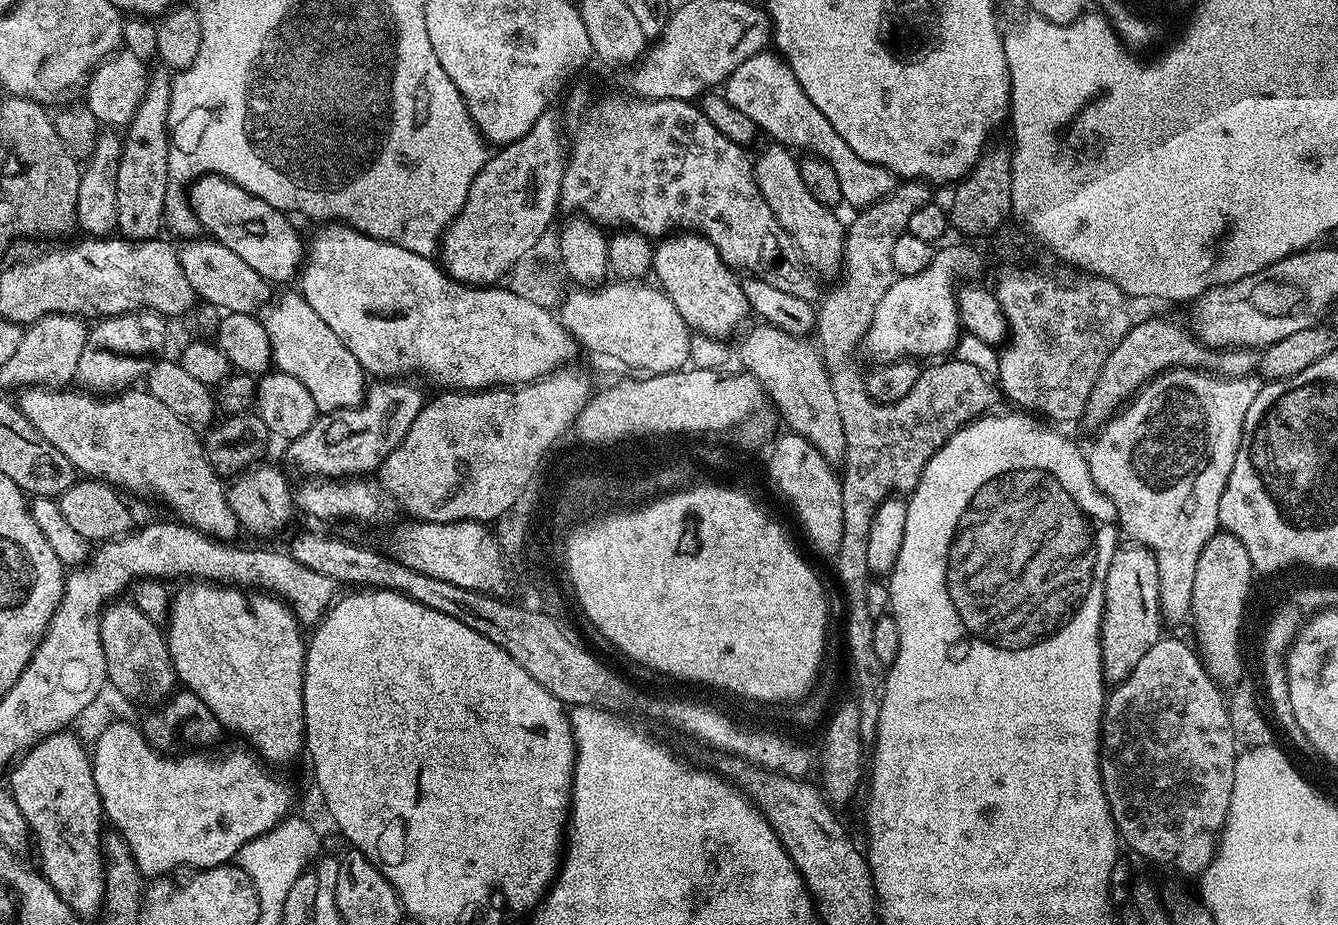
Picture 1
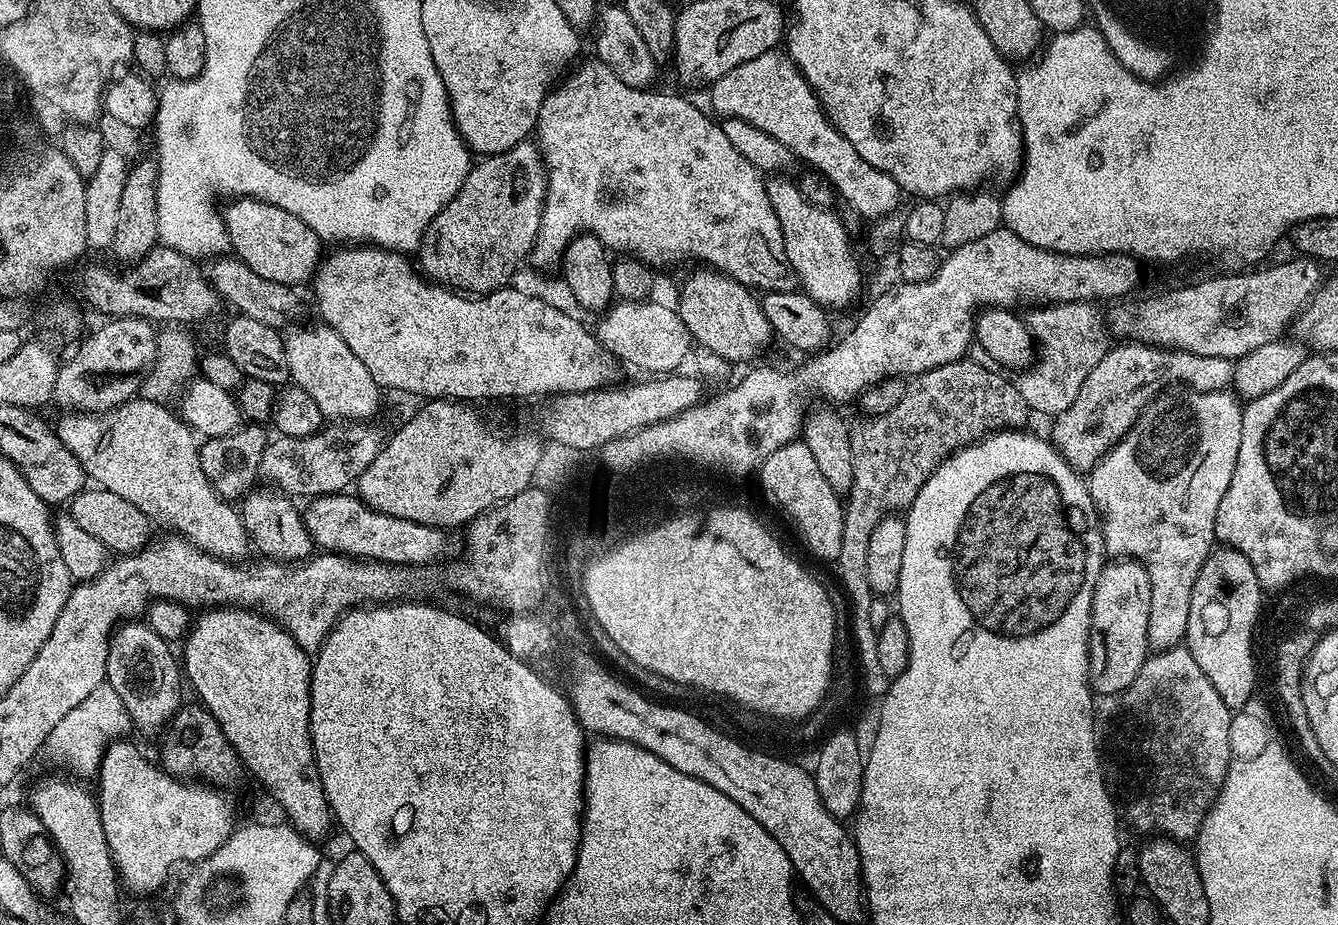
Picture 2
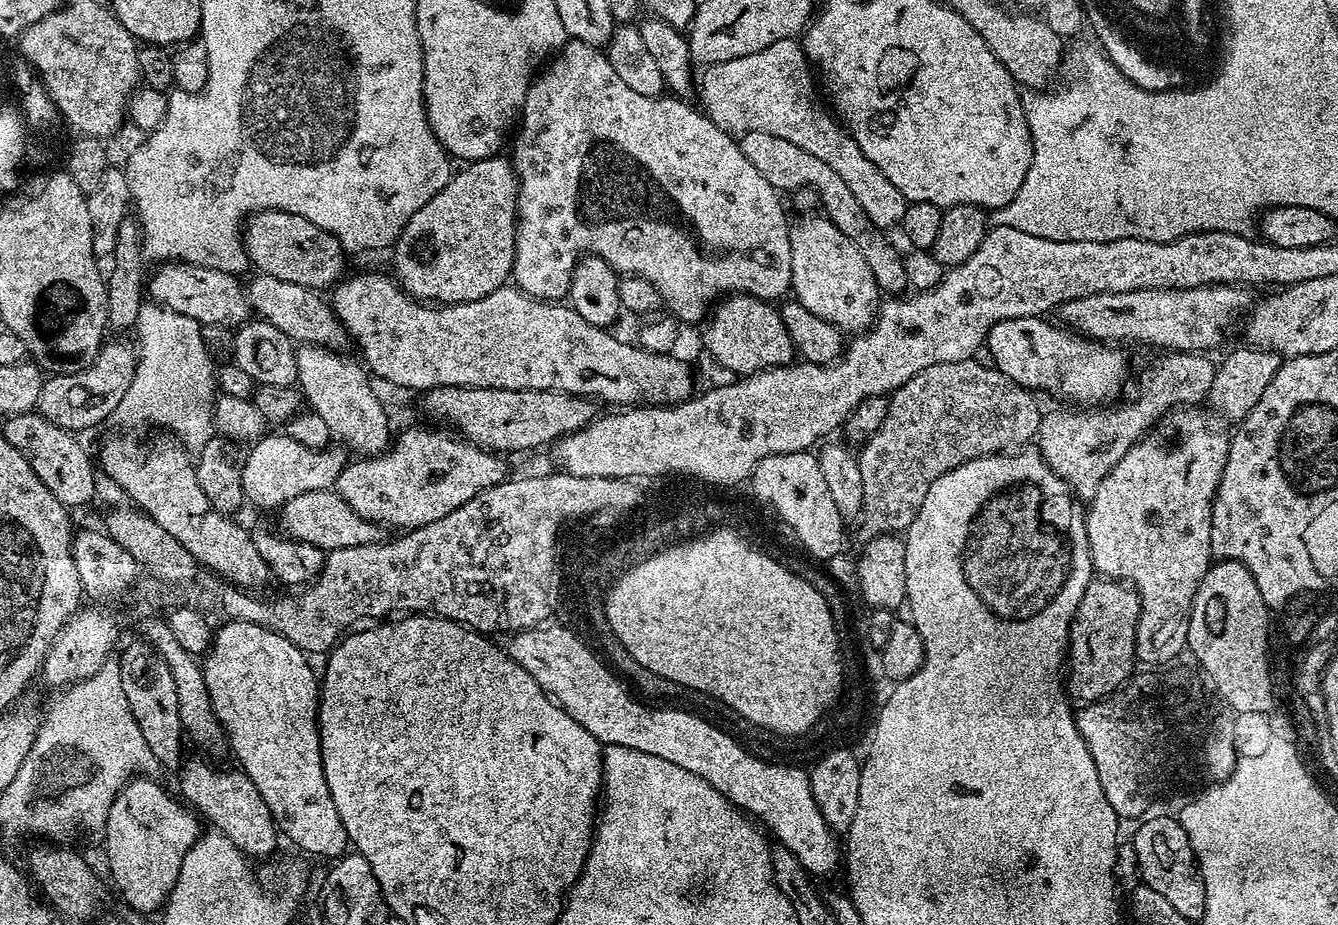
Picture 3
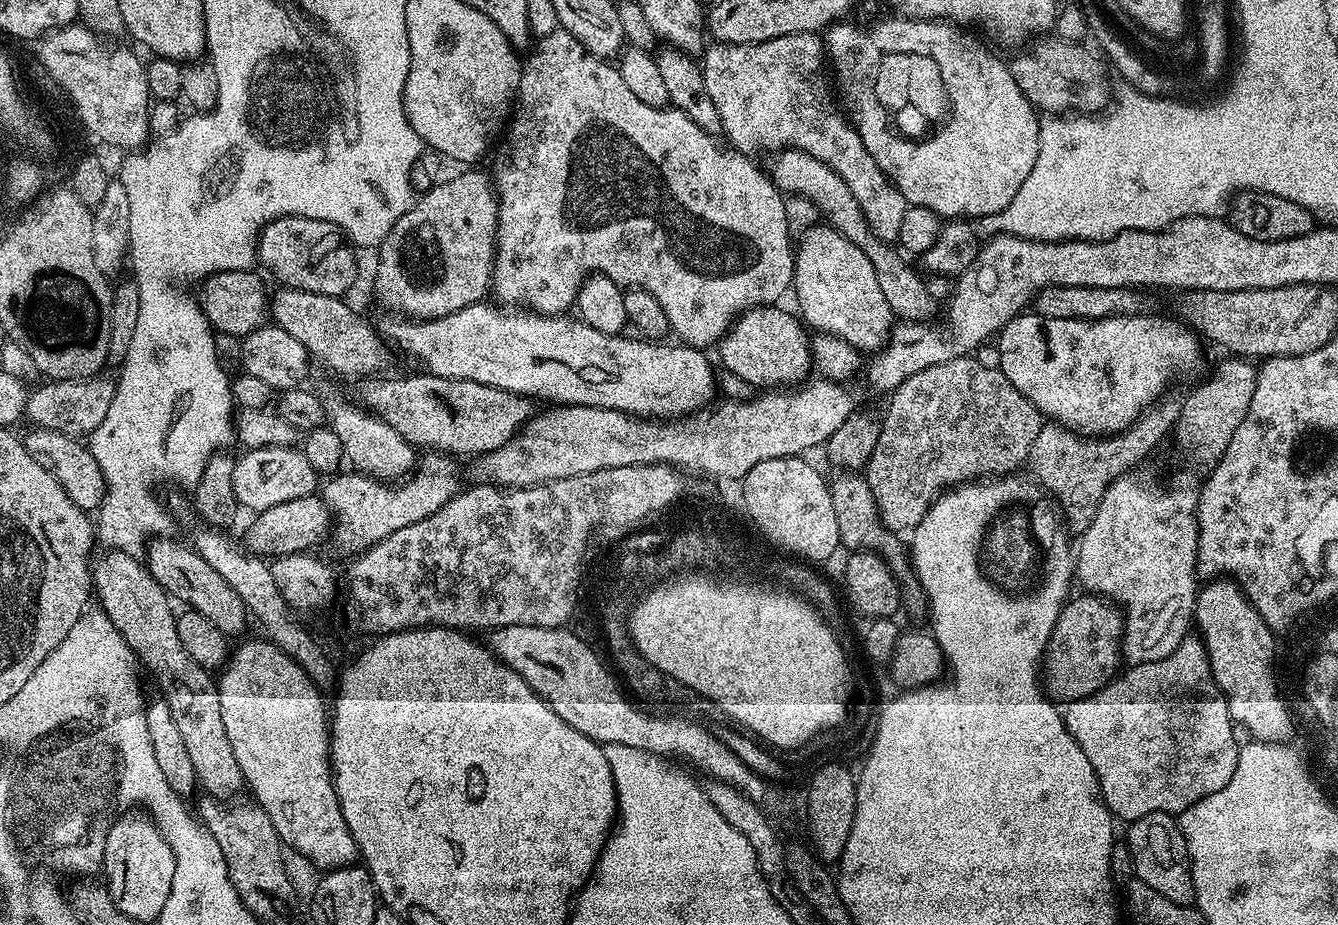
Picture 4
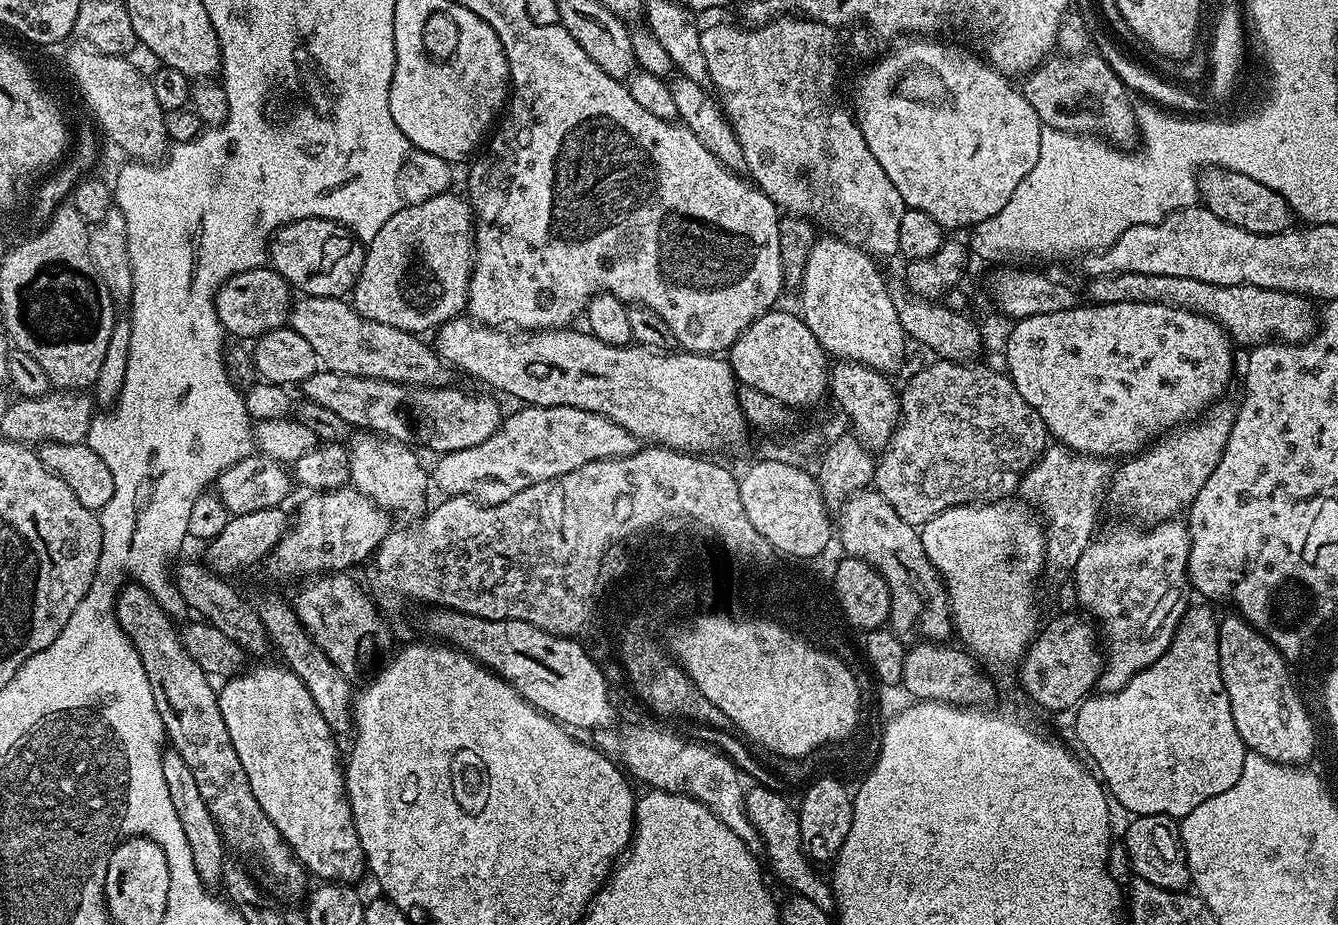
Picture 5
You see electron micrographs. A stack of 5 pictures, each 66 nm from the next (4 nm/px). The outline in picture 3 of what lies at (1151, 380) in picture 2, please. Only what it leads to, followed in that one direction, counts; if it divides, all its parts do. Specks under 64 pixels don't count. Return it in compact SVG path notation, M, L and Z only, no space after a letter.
M1172 350L1161 356L1161 360L1146 365L1140 372L1140 384L1144 387L1141 396L1132 396L1115 406L1060 406L1064 408L1041 415L1034 447L1050 470L1061 476L1081 501L1094 498L1102 478L1167 412L1207 401L1216 373L1216 364L1208 361L1207 355Z

